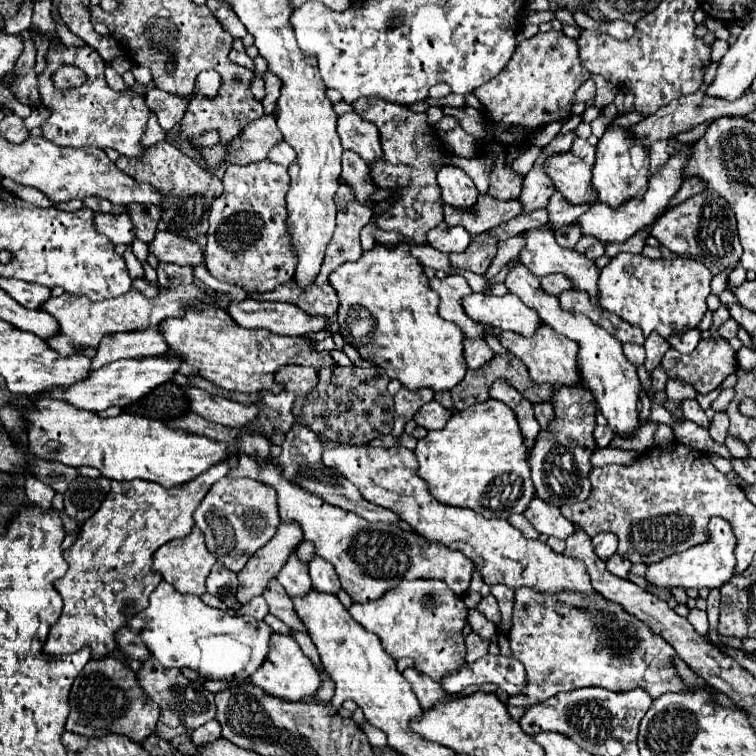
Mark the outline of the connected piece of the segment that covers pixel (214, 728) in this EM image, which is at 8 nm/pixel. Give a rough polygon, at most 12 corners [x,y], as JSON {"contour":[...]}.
{"contour":[[216,719],[192,733],[194,745],[218,739],[222,727]]}

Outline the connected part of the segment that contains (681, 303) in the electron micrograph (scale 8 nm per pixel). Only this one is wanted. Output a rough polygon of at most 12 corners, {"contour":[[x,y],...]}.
{"contour":[[618,253],[600,307],[646,337],[698,327],[710,269]]}

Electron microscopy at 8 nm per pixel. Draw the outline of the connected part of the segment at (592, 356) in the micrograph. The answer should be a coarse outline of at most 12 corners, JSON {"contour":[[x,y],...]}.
{"contour":[[524,265],[506,287],[556,333],[578,367],[608,427],[640,429],[636,367],[588,317],[562,311]]}

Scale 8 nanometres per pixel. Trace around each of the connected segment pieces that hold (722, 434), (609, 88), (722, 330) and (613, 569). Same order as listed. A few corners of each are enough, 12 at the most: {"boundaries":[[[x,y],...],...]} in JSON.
{"boundaries":[[[716,413],[708,431],[716,443],[728,435],[728,415]],[[592,75],[596,83],[594,107],[604,109],[618,93],[604,77]],[[730,317],[718,327],[718,333],[726,339],[738,335],[738,323]],[[622,555],[606,561],[610,573],[628,577],[632,563]]]}

